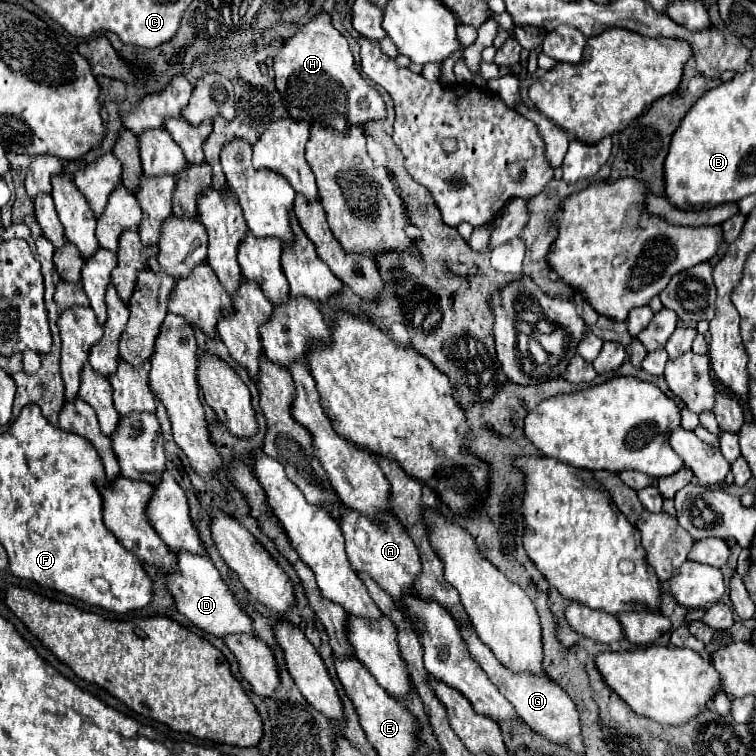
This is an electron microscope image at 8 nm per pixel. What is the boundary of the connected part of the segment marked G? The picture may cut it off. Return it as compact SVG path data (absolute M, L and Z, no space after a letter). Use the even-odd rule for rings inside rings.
M457 621L457 625L459 625L459 631L461 631L461 639L465 641L471 657L481 665L481 669L487 673L487 677L499 687L499 691L515 707L517 715L533 731L541 733L543 737L547 737L553 743L563 743L563 745L569 745L571 737L579 737L581 735L579 713L575 709L575 703L559 687L559 683L555 683L549 675L517 675L515 671L509 671L505 665L501 665L501 661L493 655L493 651L489 651L489 647L485 647L485 643L477 637L473 627L463 627L461 621Z

